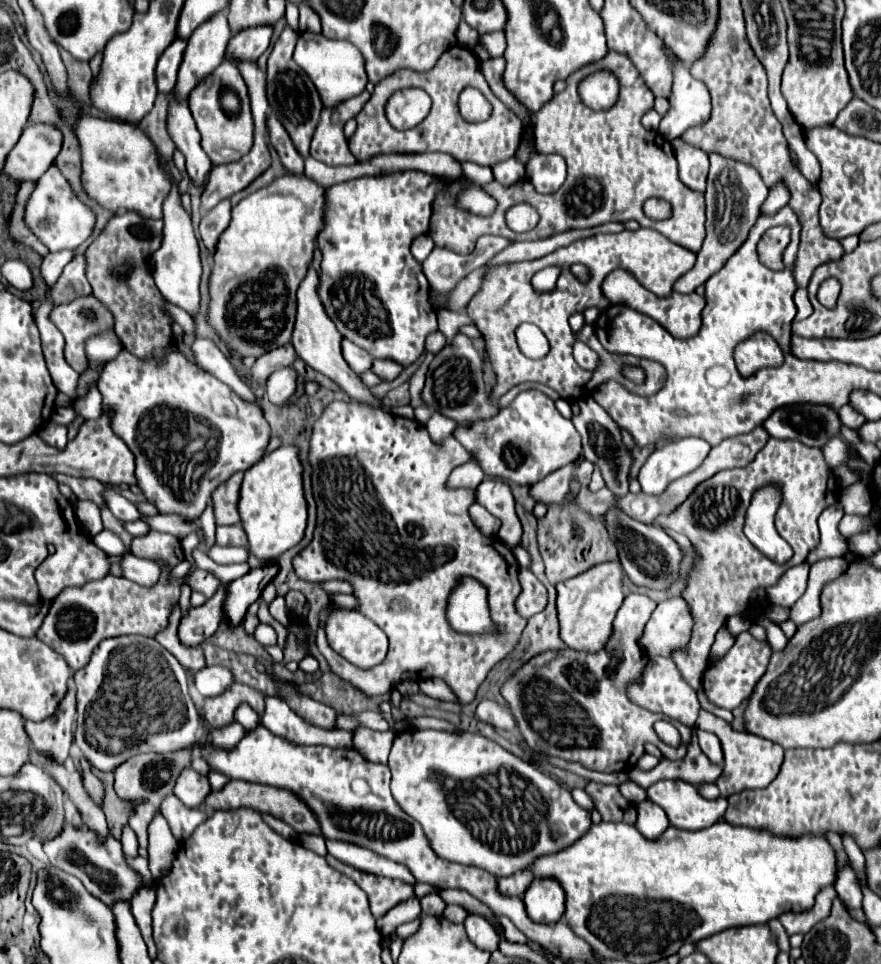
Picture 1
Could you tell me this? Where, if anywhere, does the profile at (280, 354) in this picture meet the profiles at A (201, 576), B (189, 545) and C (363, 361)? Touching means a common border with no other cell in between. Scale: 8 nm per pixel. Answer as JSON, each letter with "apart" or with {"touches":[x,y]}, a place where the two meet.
{"A":"apart","B":"apart","C":"apart"}

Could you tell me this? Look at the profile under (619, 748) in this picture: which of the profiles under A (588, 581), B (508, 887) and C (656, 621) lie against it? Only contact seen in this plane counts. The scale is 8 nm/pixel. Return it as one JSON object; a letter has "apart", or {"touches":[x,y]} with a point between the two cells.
{"A":{"touches":[608,641]},"B":"apart","C":{"touches":[643,630]}}

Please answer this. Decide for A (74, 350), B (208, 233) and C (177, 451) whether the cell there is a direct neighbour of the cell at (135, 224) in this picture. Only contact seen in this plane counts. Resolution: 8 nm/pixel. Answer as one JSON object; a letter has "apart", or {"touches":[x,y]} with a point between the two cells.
{"A":{"touches":[101,303]},"B":"apart","C":{"touches":[148,355]}}

